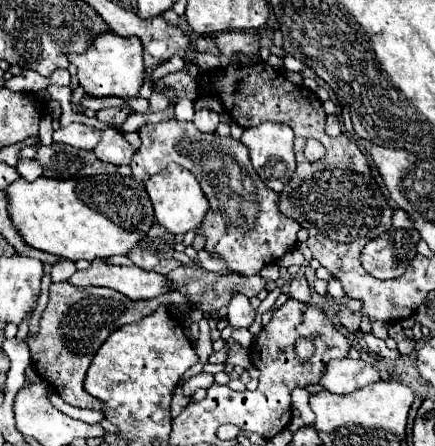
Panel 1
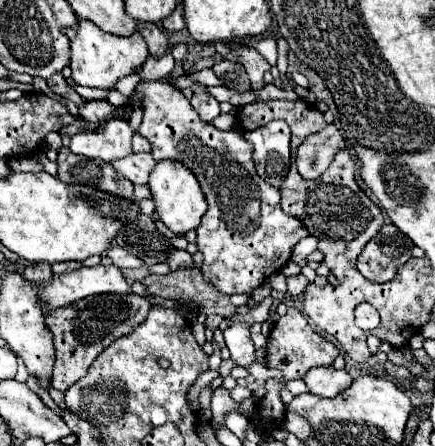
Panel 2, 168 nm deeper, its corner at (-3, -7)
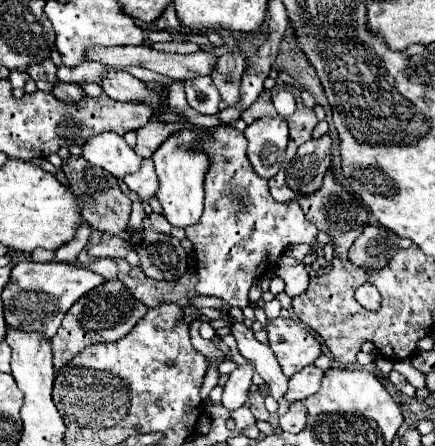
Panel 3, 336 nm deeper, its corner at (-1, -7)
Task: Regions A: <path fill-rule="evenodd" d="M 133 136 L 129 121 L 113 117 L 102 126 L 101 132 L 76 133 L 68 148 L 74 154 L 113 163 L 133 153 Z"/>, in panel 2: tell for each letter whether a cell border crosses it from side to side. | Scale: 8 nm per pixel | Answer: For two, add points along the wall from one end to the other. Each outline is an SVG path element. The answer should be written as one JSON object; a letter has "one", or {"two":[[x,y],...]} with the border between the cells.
{"A":"one"}

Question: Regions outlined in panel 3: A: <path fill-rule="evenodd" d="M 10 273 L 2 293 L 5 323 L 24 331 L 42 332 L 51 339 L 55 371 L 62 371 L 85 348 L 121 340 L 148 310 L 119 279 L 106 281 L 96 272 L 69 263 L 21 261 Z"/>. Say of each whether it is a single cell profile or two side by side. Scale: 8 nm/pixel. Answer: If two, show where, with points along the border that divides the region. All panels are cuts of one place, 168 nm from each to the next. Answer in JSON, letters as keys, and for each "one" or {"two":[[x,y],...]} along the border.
{"A":{"two":[[106,282],[83,295],[64,314],[56,331],[49,338]]}}

